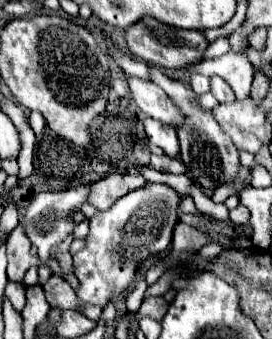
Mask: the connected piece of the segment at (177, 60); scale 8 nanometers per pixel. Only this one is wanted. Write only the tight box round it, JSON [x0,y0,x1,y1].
[125,17,207,69]

